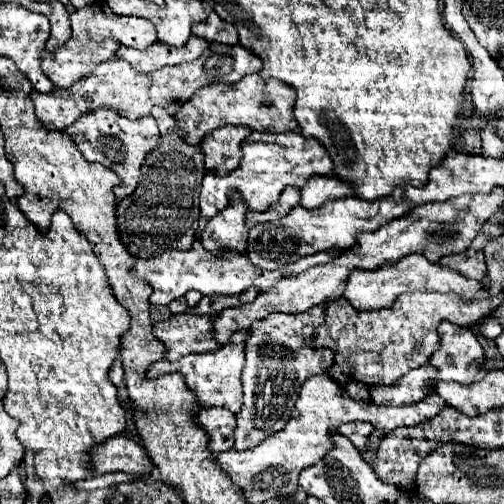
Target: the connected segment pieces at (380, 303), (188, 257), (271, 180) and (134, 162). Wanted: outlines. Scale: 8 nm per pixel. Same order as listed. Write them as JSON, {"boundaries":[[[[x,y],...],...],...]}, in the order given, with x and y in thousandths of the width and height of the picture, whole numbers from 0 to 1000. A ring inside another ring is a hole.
{"boundaries":[[[[810,506],[794,514],[794,522],[778,522],[770,530],[758,530],[754,538],[698,538],[690,554],[690,569],[683,577],[683,589],[698,601],[698,609],[714,617],[738,617],[758,613],[782,601],[782,593],[806,577],[865,577],[865,581],[905,581],[917,597],[937,597],[948,573],[956,573],[960,562],[921,550],[917,542],[877,530],[865,522],[853,522],[841,514],[841,506]]],[[[393,474],[393,486],[373,498],[337,494],[337,498],[325,498],[296,514],[274,514],[262,542],[270,550],[294,554],[298,565],[306,569],[306,581],[298,589],[302,605],[333,605],[337,597],[365,589],[369,577],[377,577],[377,573],[389,573],[401,585],[480,581],[484,573],[492,573],[500,565],[512,569],[512,577],[532,577],[560,554],[556,538],[528,538],[528,534],[508,530],[488,502],[452,494],[440,506],[425,506],[401,490],[397,474]]],[[[563,260],[548,268],[532,264],[496,264],[496,276],[484,280],[480,292],[480,323],[468,339],[437,351],[437,347],[417,347],[409,343],[401,359],[401,379],[397,379],[397,419],[409,431],[429,427],[448,411],[452,399],[452,375],[464,371],[472,383],[484,391],[492,411],[500,419],[532,419],[556,391],[556,383],[567,371],[599,375],[603,363],[619,347],[659,347],[659,315],[643,288],[627,276],[603,272],[595,260]]],[[[242,228],[242,264],[230,264],[230,276],[210,276],[202,288],[198,288],[198,300],[187,300],[187,292],[179,284],[171,284],[163,272],[151,268],[151,288],[159,292],[163,308],[175,315],[175,319],[194,319],[202,323],[206,331],[222,335],[230,347],[242,351],[242,367],[230,371],[230,391],[234,395],[246,395],[254,387],[266,383],[266,375],[274,371],[278,363],[278,351],[282,351],[282,327],[286,327],[286,315],[290,308],[298,308],[306,300],[306,292],[317,288],[317,264],[313,264],[313,252],[310,252],[310,240],[302,232],[282,232],[282,236],[266,236],[258,240],[250,228]]]]}

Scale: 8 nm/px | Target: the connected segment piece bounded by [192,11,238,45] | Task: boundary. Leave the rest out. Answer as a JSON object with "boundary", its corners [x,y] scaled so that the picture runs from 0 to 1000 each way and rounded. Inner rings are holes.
{"boundary":[[[425,22],[413,30],[405,46],[381,50],[381,65],[417,81],[417,85],[448,85],[448,89],[468,89],[472,85],[472,65],[460,46],[448,46],[437,38]]]}

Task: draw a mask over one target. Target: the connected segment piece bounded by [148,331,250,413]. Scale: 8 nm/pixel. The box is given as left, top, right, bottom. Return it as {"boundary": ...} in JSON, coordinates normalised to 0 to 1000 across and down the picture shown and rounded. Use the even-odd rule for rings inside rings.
{"boundary":[[[468,657],[452,673],[452,681],[444,688],[437,688],[433,696],[377,704],[377,708],[357,712],[349,720],[337,720],[333,712],[321,712],[321,716],[313,716],[310,724],[298,728],[294,744],[317,748],[317,744],[329,744],[337,736],[365,740],[369,760],[393,784],[401,808],[444,808],[444,812],[452,812],[460,819],[472,819],[476,808],[480,808],[480,760],[476,760],[476,744],[480,744],[480,728],[484,728],[484,685],[488,685],[488,669],[492,665],[496,665],[496,657]]]}

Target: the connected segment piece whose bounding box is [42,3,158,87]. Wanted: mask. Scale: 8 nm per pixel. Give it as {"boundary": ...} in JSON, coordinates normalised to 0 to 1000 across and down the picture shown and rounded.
{"boundary":[[[183,6],[167,18],[155,18],[139,30],[139,38],[143,38],[143,77],[127,93],[119,93],[119,101],[95,105],[87,97],[83,141],[95,149],[107,173],[143,173],[163,153],[183,149],[190,129],[226,117],[234,93],[290,97],[294,89],[313,81],[310,54],[294,38],[222,30],[210,6]]]}

